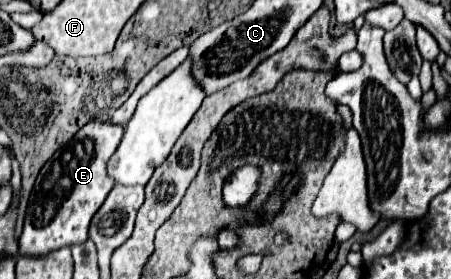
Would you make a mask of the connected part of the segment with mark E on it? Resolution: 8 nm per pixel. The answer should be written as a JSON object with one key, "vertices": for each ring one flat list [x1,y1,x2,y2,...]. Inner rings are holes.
{"vertices":[[88,122,80,132,58,150,40,170,28,200,24,230,18,238,18,256,42,256,62,246,74,246,88,240,88,226,96,210,106,200,114,180,106,174,106,162,122,140,122,126,110,122]]}

